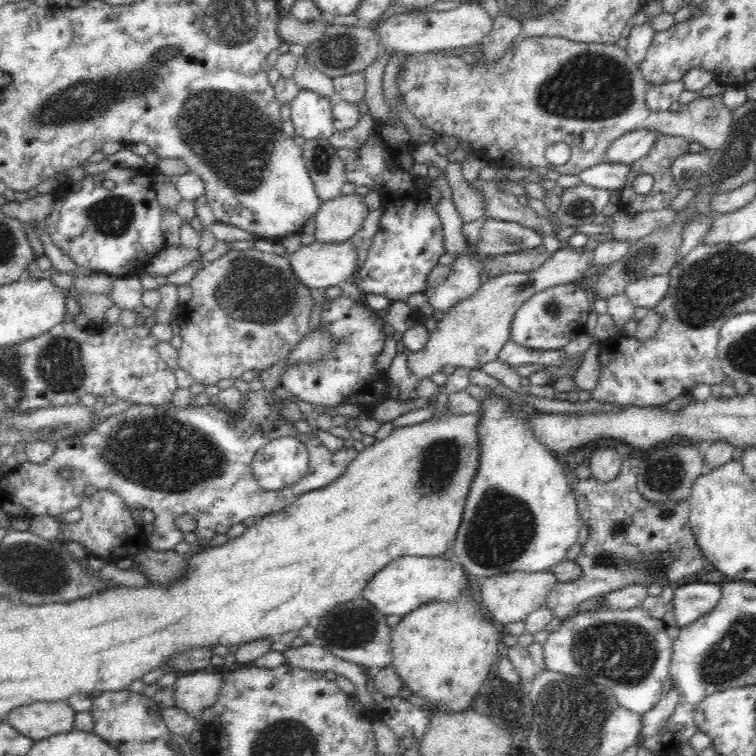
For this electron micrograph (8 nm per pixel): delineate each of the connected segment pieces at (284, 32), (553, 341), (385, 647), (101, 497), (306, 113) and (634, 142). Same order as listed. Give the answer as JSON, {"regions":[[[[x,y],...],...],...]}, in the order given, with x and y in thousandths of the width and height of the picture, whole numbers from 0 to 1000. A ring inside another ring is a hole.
{"regions":[[[[427,17],[421,26],[410,26],[410,29],[397,29],[385,19],[382,22],[370,22],[368,32],[365,32],[370,56],[398,58],[402,63],[409,62],[440,32],[438,22]]],[[[749,374],[724,381],[696,397],[680,417],[675,444],[680,452],[702,462],[745,462],[758,447],[775,439],[783,403],[771,374]]],[[[474,786],[466,794],[443,802],[418,820],[417,854],[429,857],[437,866],[458,872],[463,878],[471,878],[479,884],[496,886],[515,882],[520,873],[519,832],[511,824],[511,816]]],[[[128,648],[122,656],[111,657],[108,667],[106,667],[104,673],[107,675],[107,685],[98,692],[81,692],[81,713],[85,717],[98,716],[104,717],[111,722],[115,730],[120,734],[126,734],[142,743],[151,743],[159,741],[160,738],[171,738],[172,733],[183,730],[185,725],[197,722],[196,713],[196,697],[189,697],[189,700],[183,697],[177,692],[177,687],[172,681],[172,673],[164,669],[164,663],[148,649]]],[[[397,116],[382,135],[390,177],[403,185],[437,183],[442,176],[440,134],[409,116]]],[[[847,169],[810,187],[803,196],[804,213],[807,216],[823,214],[836,218],[837,214],[848,212],[865,193],[873,175],[860,169]]]]}

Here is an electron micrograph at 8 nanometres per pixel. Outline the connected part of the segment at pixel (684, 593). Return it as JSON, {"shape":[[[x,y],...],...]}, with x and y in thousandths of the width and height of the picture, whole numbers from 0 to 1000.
{"shape":[[[939,770],[905,771],[893,779],[889,806],[897,828],[910,828],[940,808],[954,792],[954,772]]]}

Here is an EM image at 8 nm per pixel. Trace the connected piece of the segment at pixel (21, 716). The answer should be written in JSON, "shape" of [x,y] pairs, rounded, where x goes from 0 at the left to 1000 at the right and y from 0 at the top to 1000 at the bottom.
{"shape":[[[85,926],[69,930],[45,929],[16,939],[7,954],[26,972],[49,980],[71,971],[93,968],[99,944]]]}

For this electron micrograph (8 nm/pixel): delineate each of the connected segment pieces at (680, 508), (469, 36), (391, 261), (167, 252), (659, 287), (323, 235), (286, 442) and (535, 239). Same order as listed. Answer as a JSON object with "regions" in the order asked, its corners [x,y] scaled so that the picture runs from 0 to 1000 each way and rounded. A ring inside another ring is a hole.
{"regions":[[[[832,597],[828,603],[824,603],[820,624],[815,632],[804,638],[794,638],[784,630],[767,632],[761,628],[754,636],[754,643],[765,663],[765,684],[779,696],[779,710],[771,720],[771,729],[759,741],[767,749],[767,762],[751,770],[735,770],[724,788],[722,798],[731,807],[735,817],[749,817],[765,799],[770,799],[779,791],[803,787],[833,772],[860,775],[876,771],[880,775],[921,757],[931,754],[940,757],[910,693],[913,665],[905,660],[886,661],[877,667],[852,659],[843,646],[843,630],[849,618],[848,614],[849,608]],[[876,675],[888,677],[889,683],[873,684]]],[[[611,3],[604,11],[593,15],[557,12],[522,17],[508,26],[496,41],[504,61],[512,63],[516,70],[558,71],[636,58],[636,53],[648,45],[652,26],[634,3]]],[[[522,156],[520,167],[497,163],[487,188],[472,198],[476,209],[456,214],[459,241],[489,246],[489,254],[499,254],[505,261],[508,275],[503,302],[466,373],[484,390],[505,390],[516,399],[538,398],[545,389],[561,388],[566,360],[587,336],[582,288],[567,274],[563,255],[552,249],[549,234],[542,230],[548,217],[545,198],[550,193],[542,183],[545,180],[526,156]]],[[[225,325],[205,336],[190,352],[192,358],[200,365],[222,365],[233,357],[238,357],[250,347],[254,347],[266,337],[261,329],[246,325]]],[[[862,364],[832,373],[827,381],[828,393],[840,407],[858,409],[878,394],[885,376],[885,364]]],[[[467,257],[447,259],[425,270],[415,286],[417,312],[423,321],[452,321],[479,303],[488,283],[483,262]]],[[[368,578],[336,599],[332,615],[349,648],[373,648],[405,627],[406,591],[393,579]]],[[[643,290],[628,323],[634,339],[659,339],[717,324],[713,310],[684,295]]]]}

